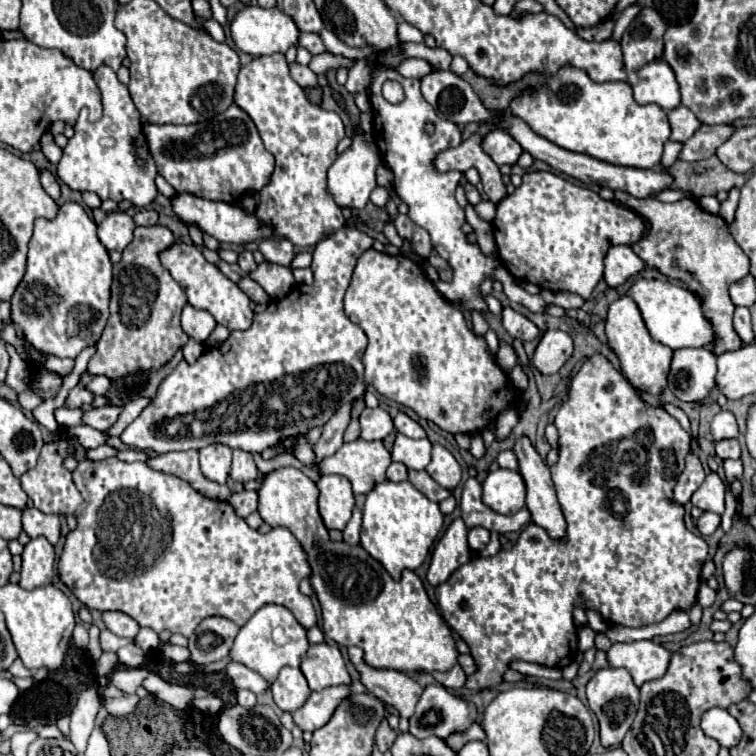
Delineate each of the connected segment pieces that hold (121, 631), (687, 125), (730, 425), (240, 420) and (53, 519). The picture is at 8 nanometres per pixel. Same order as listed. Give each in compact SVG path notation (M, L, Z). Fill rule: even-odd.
M106 611L106 613L102 613L102 617L104 617L106 627L118 637L134 639L140 629L140 625L132 617L128 617L126 613L120 613L120 611Z
M684 105L668 111L668 119L670 119L670 127L672 127L670 139L680 141L680 143L688 141L702 127L698 117L688 107L684 107Z
M720 411L712 421L712 435L716 441L738 437L738 423L732 411Z
M340 227L338 231L328 233L326 237L322 237L322 241L316 243L314 253L312 253L312 273L314 273L314 283L312 285L294 285L292 293L288 293L288 297L280 299L280 301L270 301L268 307L254 315L254 323L250 329L246 331L232 331L230 339L226 343L222 343L220 347L208 349L202 357L198 357L198 361L194 365L188 365L186 361L180 361L180 365L176 367L176 371L172 375L168 375L160 387L158 387L158 395L152 399L152 403L144 409L144 413L140 413L140 417L136 417L120 435L120 439L126 445L132 447L140 447L142 451L154 451L154 453L170 453L170 451L186 451L186 449L202 449L210 443L226 443L232 449L242 449L242 451L250 451L250 453L262 453L266 447L276 445L282 437L288 435L298 435L304 433L308 429L314 429L316 425L324 425L342 405L346 403L354 403L360 395L366 393L366 383L364 383L364 363L362 363L362 355L366 351L368 345L368 337L366 333L352 323L346 313L344 313L344 293L350 285L350 277L352 277L352 269L356 265L356 259L360 257L360 253L364 253L366 249L370 249L374 243L374 239L370 235L366 235L364 231L358 231L356 227Z
M34 507L24 509L22 525L24 525L24 531L28 533L30 539L36 539L36 537L44 535L52 545L56 545L58 539L60 539L60 521L58 521L56 515L40 513Z

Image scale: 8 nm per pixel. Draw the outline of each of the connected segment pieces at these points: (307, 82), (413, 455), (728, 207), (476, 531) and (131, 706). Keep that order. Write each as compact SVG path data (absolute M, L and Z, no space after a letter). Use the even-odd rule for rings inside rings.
M292 63L290 65L290 75L292 79L300 85L300 87L318 87L318 77L316 73L312 73L308 67L304 65L298 65L298 63Z
M398 435L392 449L392 461L404 463L408 469L422 471L430 463L432 443L424 439L410 439L406 435Z
M732 189L730 193L728 193L728 199L726 201L722 201L720 203L720 217L724 219L724 221L732 221L732 217L734 217L734 211L736 211L736 205L738 205L738 189Z
M472 527L468 531L468 545L472 551L482 551L490 541L490 531L484 527Z
M134 694L124 698L109 698L109 714L124 716L132 713L139 703L140 698Z

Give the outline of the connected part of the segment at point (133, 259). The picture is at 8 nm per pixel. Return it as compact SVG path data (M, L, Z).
M162 225L136 227L134 241L124 249L122 261L114 265L110 319L98 341L98 349L88 363L92 375L106 375L116 381L142 371L158 371L188 341L188 335L180 327L180 313L188 303L186 293L158 259L158 251L172 243L172 231Z

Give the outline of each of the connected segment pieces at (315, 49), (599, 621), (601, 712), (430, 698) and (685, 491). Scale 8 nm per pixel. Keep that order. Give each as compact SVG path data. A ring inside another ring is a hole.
M302 33L300 35L300 45L306 47L312 55L318 55L318 53L326 51L326 45L322 43L322 39L320 39L318 33Z
M585 609L585 613L588 620L588 626L591 629L596 632L604 632L607 629L608 624L597 611L592 609Z
M606 667L600 669L586 685L586 697L590 709L596 713L600 721L600 739L604 747L618 747L624 739L624 733L630 729L638 703L640 703L640 691L632 681L632 675L626 669L616 669L616 667Z
M430 685L424 689L416 713L410 717L410 733L418 739L430 735L438 739L448 739L452 733L464 733L476 719L476 705L452 695L442 685ZM428 713L438 715L436 725L426 725L424 719Z
M688 455L686 457L686 469L682 471L682 475L678 477L678 483L674 487L674 503L678 505L686 505L692 497L692 493L702 485L706 473L702 469L702 463L696 455Z

